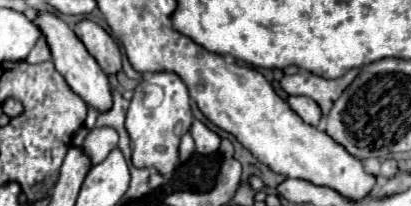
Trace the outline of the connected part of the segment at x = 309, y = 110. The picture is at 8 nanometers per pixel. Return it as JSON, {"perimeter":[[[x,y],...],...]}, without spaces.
{"perimeter":[[[291,96],[287,102],[293,108],[293,112],[297,112],[303,118],[303,122],[307,122],[307,124],[317,126],[323,120],[321,108],[319,108],[319,104],[315,104],[315,100],[311,100],[307,96]]]}

